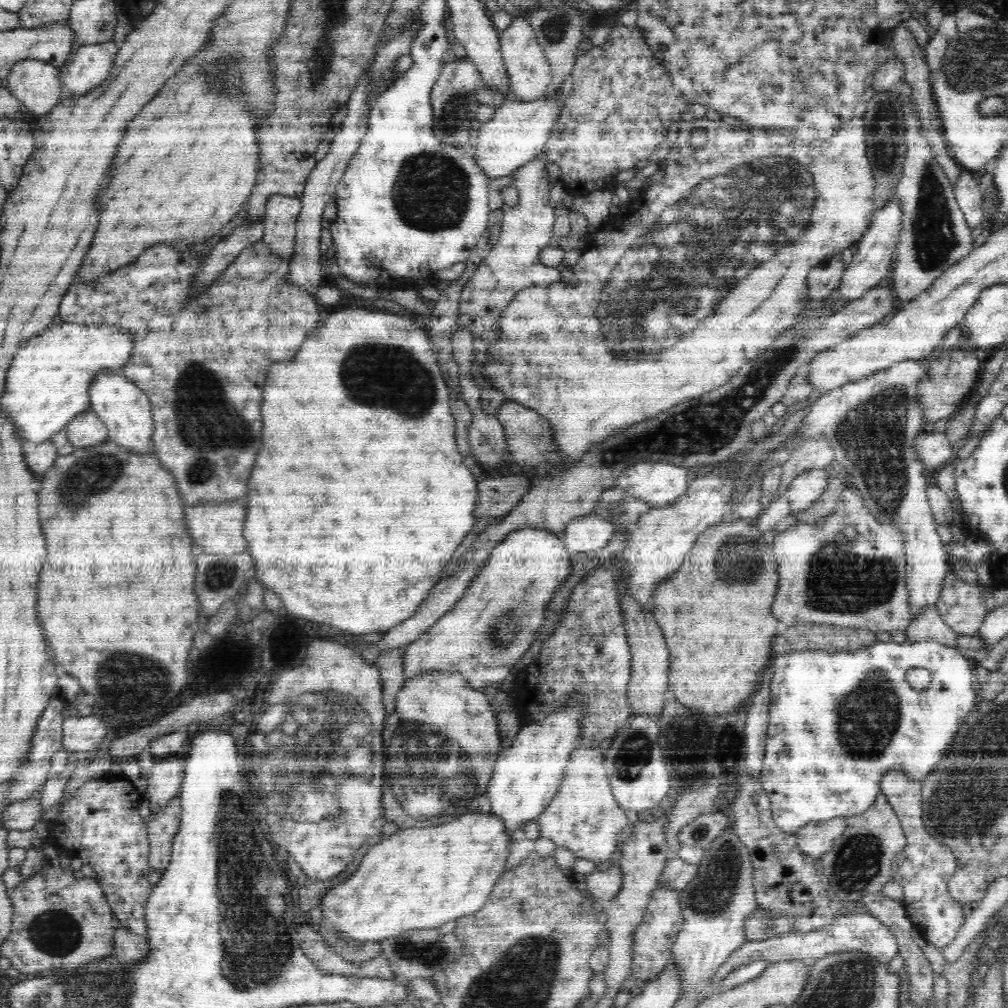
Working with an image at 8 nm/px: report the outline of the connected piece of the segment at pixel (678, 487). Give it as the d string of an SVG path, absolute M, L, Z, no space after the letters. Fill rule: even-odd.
M641 461L624 470L616 487L645 500L648 507L665 507L676 502L689 485L689 469L666 462Z

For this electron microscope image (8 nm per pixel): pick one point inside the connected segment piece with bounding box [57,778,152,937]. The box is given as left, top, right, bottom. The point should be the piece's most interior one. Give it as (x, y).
(103, 821)

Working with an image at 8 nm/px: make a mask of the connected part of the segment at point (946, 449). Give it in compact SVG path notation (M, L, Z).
M928 431L915 438L916 457L926 469L941 469L956 455L957 445L950 445L943 432Z

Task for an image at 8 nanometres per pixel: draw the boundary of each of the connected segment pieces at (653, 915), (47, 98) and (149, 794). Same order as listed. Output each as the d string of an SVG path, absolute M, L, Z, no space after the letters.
M665 884L657 887L652 893L641 923L633 934L632 972L628 978L654 982L666 966L673 964L671 949L684 920L679 905L679 894L680 890L665 888Z
M20 61L6 77L9 91L33 116L50 112L61 99L61 71L48 62Z
M168 758L148 769L146 798L150 801L152 812L158 812L168 802L180 794L183 783L184 760Z

